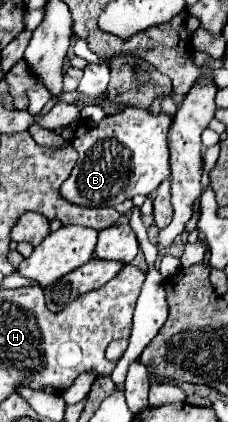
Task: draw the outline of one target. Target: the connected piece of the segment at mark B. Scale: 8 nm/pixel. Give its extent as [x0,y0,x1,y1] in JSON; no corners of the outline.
[60,108,172,206]

